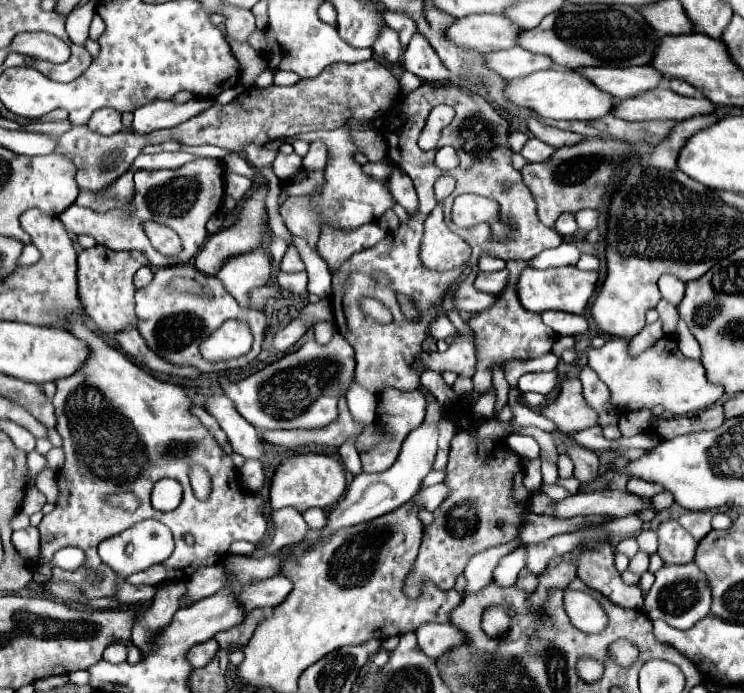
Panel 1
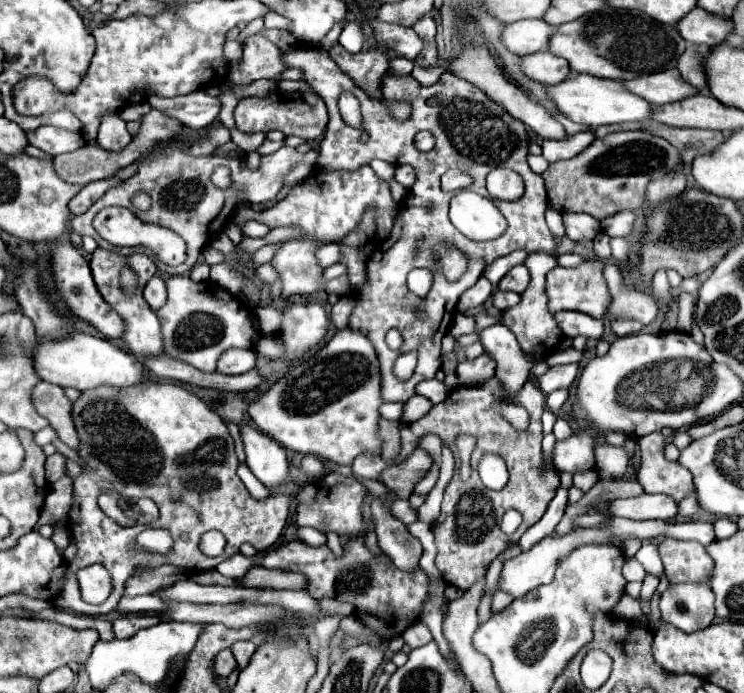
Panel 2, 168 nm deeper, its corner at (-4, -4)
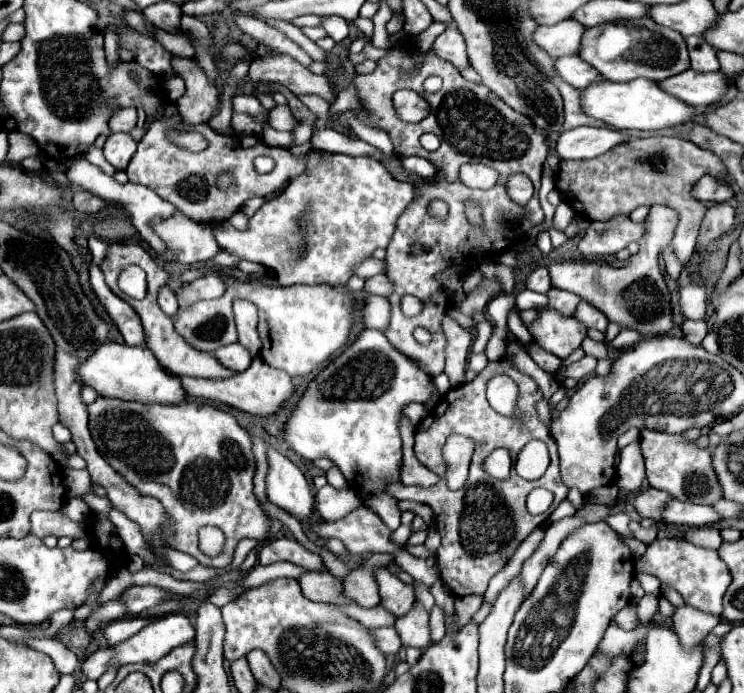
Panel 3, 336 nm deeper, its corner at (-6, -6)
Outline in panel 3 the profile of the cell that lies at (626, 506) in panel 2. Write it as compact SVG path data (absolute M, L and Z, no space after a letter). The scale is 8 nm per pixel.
M680 500L668 502L668 508L664 510L664 520L678 524L678 526L690 526L690 528L702 528L712 526L722 516L712 506L700 506L700 504L688 504Z

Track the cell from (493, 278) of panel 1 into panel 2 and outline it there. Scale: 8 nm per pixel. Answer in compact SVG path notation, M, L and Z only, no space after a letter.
M514 266L498 284L498 290L510 290L510 292L522 292L526 290L530 282L530 274L526 270L526 266Z

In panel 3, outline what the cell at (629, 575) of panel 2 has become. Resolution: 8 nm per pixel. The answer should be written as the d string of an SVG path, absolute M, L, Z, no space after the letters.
M636 574L636 578L642 582L642 588L652 594L652 592L660 592L660 580L656 576L650 574Z

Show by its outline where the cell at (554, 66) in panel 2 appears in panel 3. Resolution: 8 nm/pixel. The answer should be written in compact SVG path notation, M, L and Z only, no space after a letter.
M562 56L562 58L558 58L556 60L556 70L560 72L560 76L568 84L572 84L574 88L580 88L580 90L606 80L600 72L596 72L596 68L586 64L580 56Z

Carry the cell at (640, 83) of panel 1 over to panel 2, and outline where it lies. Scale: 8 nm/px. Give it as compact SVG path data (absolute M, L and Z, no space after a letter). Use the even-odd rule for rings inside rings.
M676 68L656 72L656 74L644 74L644 76L638 76L632 80L620 80L620 82L626 86L626 90L630 90L632 94L640 98L646 98L646 102L652 102L654 106L676 102L698 92L690 88L690 84L682 82ZM650 98L664 98L664 100L650 100Z

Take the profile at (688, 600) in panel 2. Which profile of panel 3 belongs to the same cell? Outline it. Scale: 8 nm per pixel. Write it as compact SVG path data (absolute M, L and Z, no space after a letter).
M682 606L672 616L672 622L674 622L674 632L680 638L680 644L688 650L700 646L704 638L712 632L712 628L720 622L720 618L700 612L692 606Z

